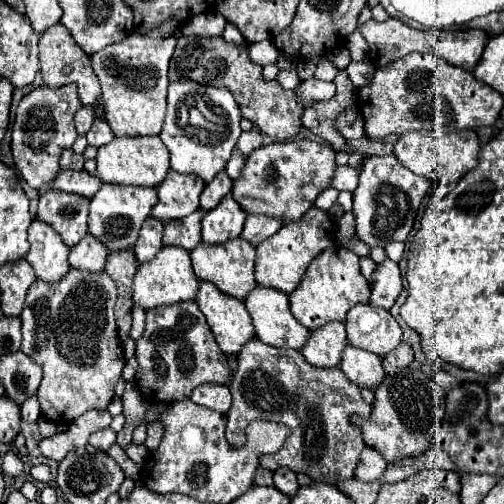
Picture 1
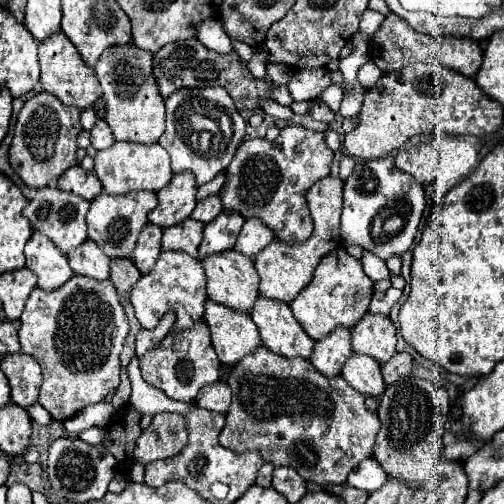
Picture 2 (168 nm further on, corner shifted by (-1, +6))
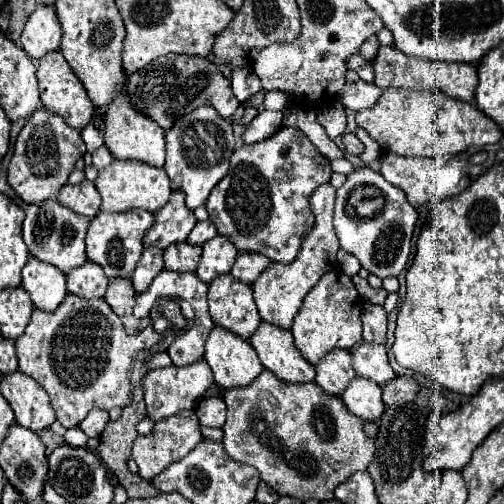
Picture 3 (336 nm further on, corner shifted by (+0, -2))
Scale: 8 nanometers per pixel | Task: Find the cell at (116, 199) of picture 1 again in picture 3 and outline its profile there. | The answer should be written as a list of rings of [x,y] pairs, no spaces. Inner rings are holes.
[[[99,212],[95,218],[91,218],[87,228],[87,258],[95,264],[103,266],[107,278],[131,278],[139,256],[143,252],[143,236],[153,224],[151,212]]]

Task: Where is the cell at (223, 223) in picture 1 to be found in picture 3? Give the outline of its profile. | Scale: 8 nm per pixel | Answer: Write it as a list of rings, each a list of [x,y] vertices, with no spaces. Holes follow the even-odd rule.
[[[217,234],[213,240],[203,244],[203,254],[197,266],[197,276],[209,284],[215,276],[231,270],[235,256],[237,256],[237,248],[233,248],[233,242],[227,236]]]

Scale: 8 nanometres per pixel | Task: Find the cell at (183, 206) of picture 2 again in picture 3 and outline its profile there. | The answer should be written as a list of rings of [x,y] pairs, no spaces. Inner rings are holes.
[[[173,192],[169,202],[155,214],[155,224],[145,234],[143,242],[149,246],[167,248],[169,244],[177,244],[187,240],[191,228],[195,226],[197,218],[193,216],[193,210],[185,204],[183,192]]]

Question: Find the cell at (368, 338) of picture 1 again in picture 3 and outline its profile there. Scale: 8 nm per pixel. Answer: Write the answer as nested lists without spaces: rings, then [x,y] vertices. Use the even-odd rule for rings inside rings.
[[[357,344],[351,352],[353,358],[353,368],[359,376],[375,380],[379,386],[387,384],[391,378],[395,378],[393,368],[389,366],[387,358],[387,348],[385,344]]]

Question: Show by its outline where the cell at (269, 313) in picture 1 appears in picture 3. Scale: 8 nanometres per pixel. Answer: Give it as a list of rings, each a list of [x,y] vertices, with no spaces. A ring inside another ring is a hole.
[[[259,324],[257,332],[249,338],[259,354],[261,364],[285,382],[313,382],[315,368],[301,356],[293,342],[291,330],[273,324]]]

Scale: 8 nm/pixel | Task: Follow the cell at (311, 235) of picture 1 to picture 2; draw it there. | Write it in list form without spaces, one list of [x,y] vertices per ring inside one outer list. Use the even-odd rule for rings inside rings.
[[[326,176],[324,180],[318,180],[310,186],[306,192],[308,208],[314,220],[314,232],[312,236],[302,242],[302,244],[282,244],[282,242],[272,242],[268,244],[256,258],[254,258],[254,268],[260,274],[260,296],[278,300],[284,304],[290,304],[304,286],[312,280],[314,268],[318,266],[320,258],[330,254],[340,246],[340,236],[338,236],[338,216],[342,210],[342,180],[334,176]]]

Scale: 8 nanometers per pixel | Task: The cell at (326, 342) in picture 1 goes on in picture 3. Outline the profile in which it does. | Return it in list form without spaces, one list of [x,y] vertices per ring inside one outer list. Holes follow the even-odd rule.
[[[341,348],[337,352],[329,352],[329,356],[321,360],[321,364],[315,364],[315,370],[317,386],[331,396],[341,396],[349,380],[355,376],[351,366],[351,354],[341,352]]]

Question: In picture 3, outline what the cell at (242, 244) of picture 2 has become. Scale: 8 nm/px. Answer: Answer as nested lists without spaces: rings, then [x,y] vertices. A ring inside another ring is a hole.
[[[239,252],[231,274],[245,284],[253,284],[253,280],[269,266],[269,262],[271,260],[267,256],[261,256],[259,252]]]

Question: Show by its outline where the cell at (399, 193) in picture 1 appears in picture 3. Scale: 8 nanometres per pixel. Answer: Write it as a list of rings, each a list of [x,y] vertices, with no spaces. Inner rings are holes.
[[[369,166],[353,170],[347,176],[345,184],[337,190],[333,226],[339,238],[339,246],[353,254],[361,262],[361,266],[369,270],[369,274],[375,274],[379,278],[399,276],[399,272],[405,268],[409,260],[415,222],[417,210],[409,204],[409,200],[405,200],[401,188],[389,184],[379,172],[371,170]],[[359,202],[373,202],[375,210],[359,218]]]

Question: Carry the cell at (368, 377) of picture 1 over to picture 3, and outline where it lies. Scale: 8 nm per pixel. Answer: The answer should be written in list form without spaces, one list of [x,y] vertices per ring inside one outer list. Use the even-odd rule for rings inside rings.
[[[355,376],[349,382],[349,388],[345,388],[341,398],[349,412],[361,420],[377,422],[385,410],[385,404],[381,400],[381,386],[373,384],[371,380],[363,380],[361,376]]]

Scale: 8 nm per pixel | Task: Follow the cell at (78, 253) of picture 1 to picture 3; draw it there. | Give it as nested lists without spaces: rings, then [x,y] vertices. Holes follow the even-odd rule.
[[[87,260],[81,268],[73,268],[73,272],[67,274],[67,290],[83,298],[105,296],[107,284],[109,284],[109,278],[91,260]]]

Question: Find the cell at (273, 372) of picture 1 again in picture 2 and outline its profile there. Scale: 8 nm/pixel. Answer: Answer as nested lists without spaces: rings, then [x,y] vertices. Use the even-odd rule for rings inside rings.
[[[260,346],[232,368],[228,386],[232,390],[232,404],[226,414],[226,426],[220,432],[220,444],[232,452],[260,452],[262,460],[274,468],[290,466],[304,480],[312,480],[320,486],[328,482],[344,484],[348,472],[372,454],[380,420],[366,410],[364,396],[354,392],[342,376],[326,378],[308,360],[286,360]]]

